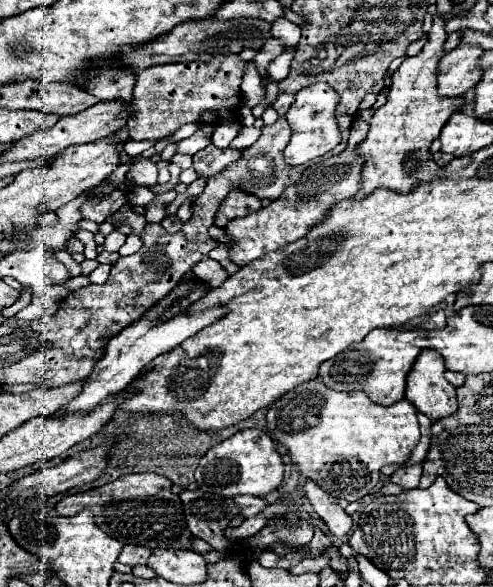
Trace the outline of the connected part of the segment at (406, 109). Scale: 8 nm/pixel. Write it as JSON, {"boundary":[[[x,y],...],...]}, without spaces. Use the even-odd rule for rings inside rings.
{"boundary":[[[434,16],[428,44],[418,56],[404,58],[400,68],[392,74],[388,100],[374,112],[368,136],[358,144],[358,152],[364,162],[360,170],[360,190],[352,196],[354,200],[362,200],[378,188],[408,194],[412,188],[428,184],[440,174],[442,168],[432,160],[430,144],[434,138],[438,138],[452,112],[456,112],[456,108],[462,104],[460,98],[442,98],[436,94],[438,60],[442,58],[442,46],[446,38],[448,34],[444,30],[444,20]]]}

